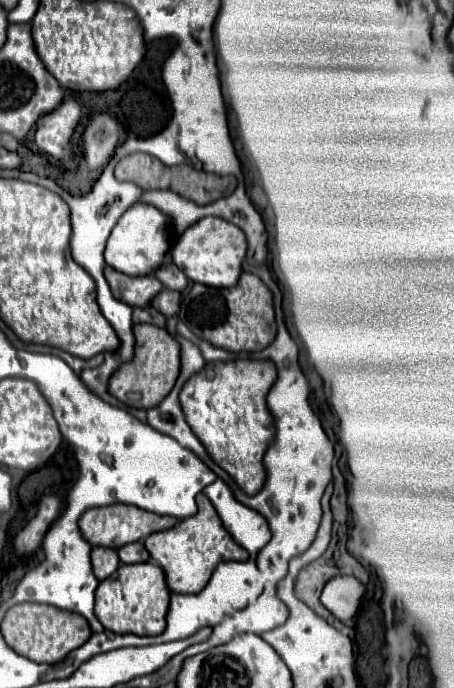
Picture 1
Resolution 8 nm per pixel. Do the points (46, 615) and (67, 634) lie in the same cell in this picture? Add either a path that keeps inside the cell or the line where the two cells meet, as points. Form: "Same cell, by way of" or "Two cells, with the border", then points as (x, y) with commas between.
Same cell, by way of (68, 620)

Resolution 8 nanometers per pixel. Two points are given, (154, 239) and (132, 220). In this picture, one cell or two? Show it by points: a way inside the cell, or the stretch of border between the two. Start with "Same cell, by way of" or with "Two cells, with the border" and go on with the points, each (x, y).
Same cell, by way of (150, 235)

